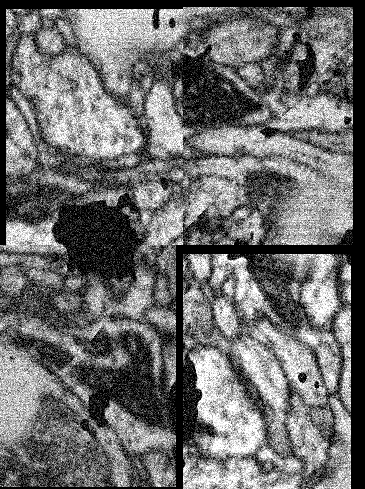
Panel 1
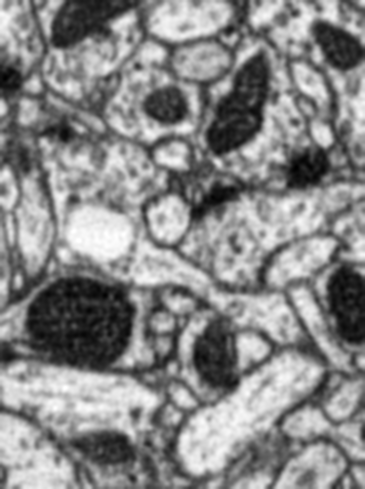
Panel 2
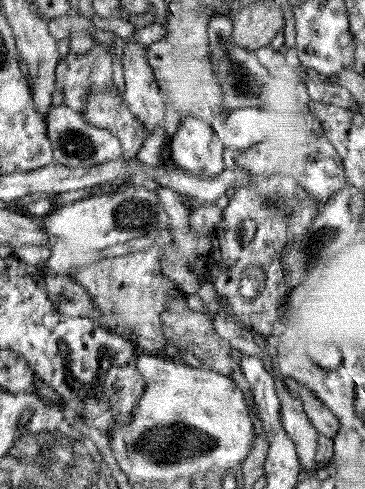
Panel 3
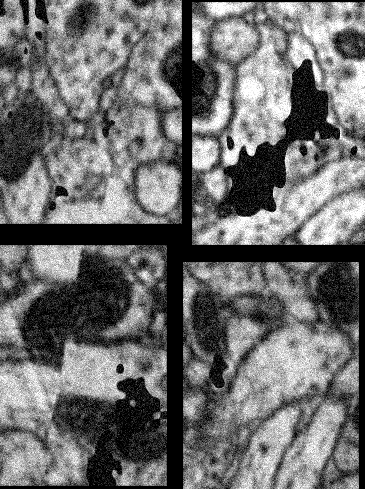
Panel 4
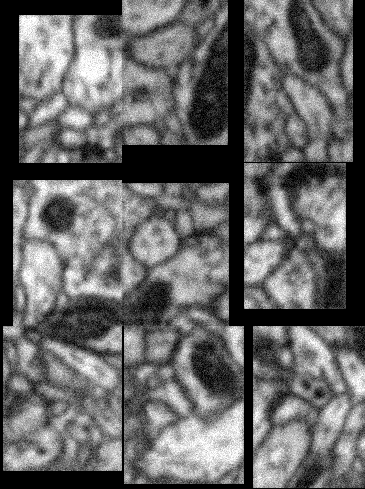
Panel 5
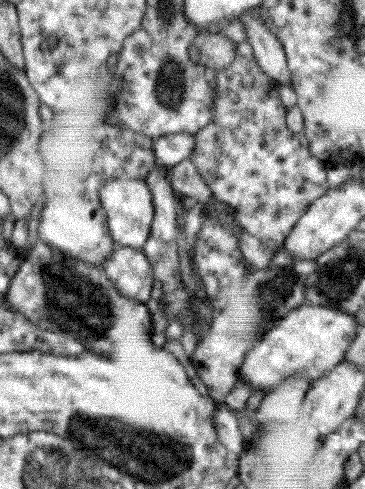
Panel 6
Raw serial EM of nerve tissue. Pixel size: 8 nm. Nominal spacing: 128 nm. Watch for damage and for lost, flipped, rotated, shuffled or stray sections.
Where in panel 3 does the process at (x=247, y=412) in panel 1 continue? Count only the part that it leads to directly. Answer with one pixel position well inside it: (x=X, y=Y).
(x=198, y=426)

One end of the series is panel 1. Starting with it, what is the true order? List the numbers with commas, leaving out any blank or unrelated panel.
1, 3, 6, 4, 2, 5

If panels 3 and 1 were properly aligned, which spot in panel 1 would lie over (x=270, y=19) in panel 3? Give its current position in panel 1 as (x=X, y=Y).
(x=242, y=44)

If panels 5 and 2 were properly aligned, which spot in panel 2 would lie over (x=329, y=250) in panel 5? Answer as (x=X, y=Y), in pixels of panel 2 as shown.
(x=349, y=268)

